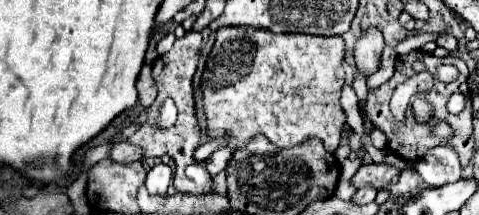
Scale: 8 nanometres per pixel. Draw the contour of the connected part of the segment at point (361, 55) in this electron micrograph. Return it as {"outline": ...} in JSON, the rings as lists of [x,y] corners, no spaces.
{"outline":[[[377,27],[365,29],[361,33],[361,37],[357,39],[355,47],[353,47],[357,69],[365,71],[367,75],[371,75],[373,71],[377,71],[383,45],[385,45],[385,41],[383,41],[383,35],[381,35],[381,31]]]}

